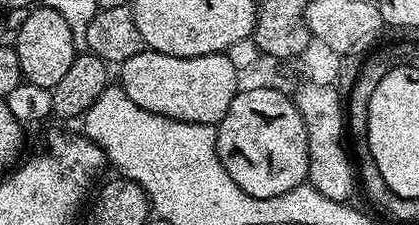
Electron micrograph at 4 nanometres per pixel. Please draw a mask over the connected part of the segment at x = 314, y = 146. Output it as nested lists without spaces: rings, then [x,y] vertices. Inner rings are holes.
[[[307,84],[302,86],[297,93],[294,93],[294,100],[306,123],[306,131],[308,132],[308,181],[315,189],[322,191],[322,195],[326,195],[326,199],[347,202],[355,189],[357,192],[358,173],[354,168],[353,158],[350,156],[349,146],[348,149],[344,146],[344,137],[346,141],[346,109],[342,104],[341,94],[339,97],[332,85]]]

